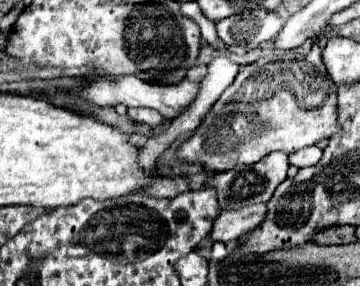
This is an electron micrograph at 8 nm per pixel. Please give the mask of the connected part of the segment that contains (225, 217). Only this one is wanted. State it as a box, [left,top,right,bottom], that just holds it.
[209,205,265,241]

